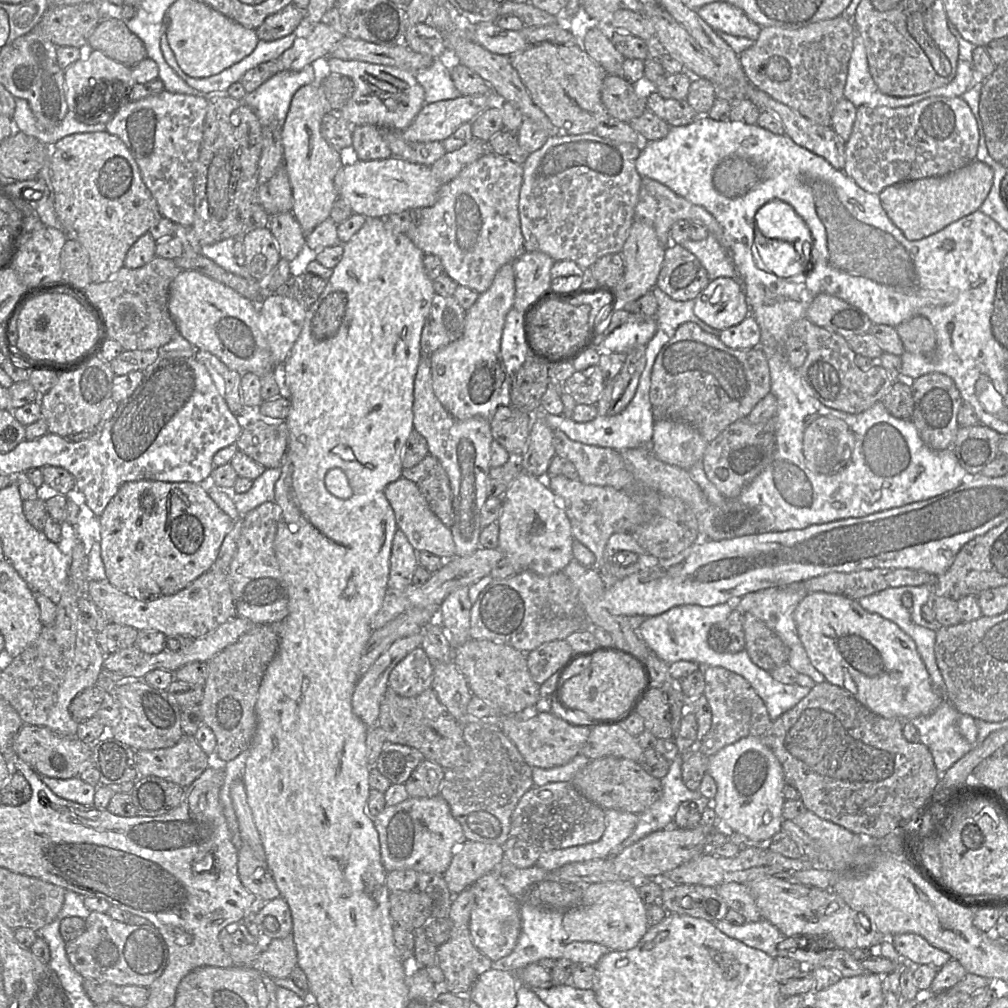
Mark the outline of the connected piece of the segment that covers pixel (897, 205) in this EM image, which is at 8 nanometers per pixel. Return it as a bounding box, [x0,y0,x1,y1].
[879,160,993,240]

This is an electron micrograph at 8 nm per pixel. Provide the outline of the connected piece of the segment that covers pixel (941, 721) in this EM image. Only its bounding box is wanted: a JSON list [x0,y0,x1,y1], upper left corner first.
[908,700,973,781]

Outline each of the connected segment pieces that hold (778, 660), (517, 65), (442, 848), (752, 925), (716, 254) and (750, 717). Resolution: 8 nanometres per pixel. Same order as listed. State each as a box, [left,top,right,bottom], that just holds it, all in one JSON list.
[[744,613,789,672],[509,42,611,134],[373,794,467,874],[711,919,785,958],[682,235,737,280],[696,667,773,756]]

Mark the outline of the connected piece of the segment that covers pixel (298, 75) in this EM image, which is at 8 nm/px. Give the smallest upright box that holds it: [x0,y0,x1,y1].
[242,65,317,131]

